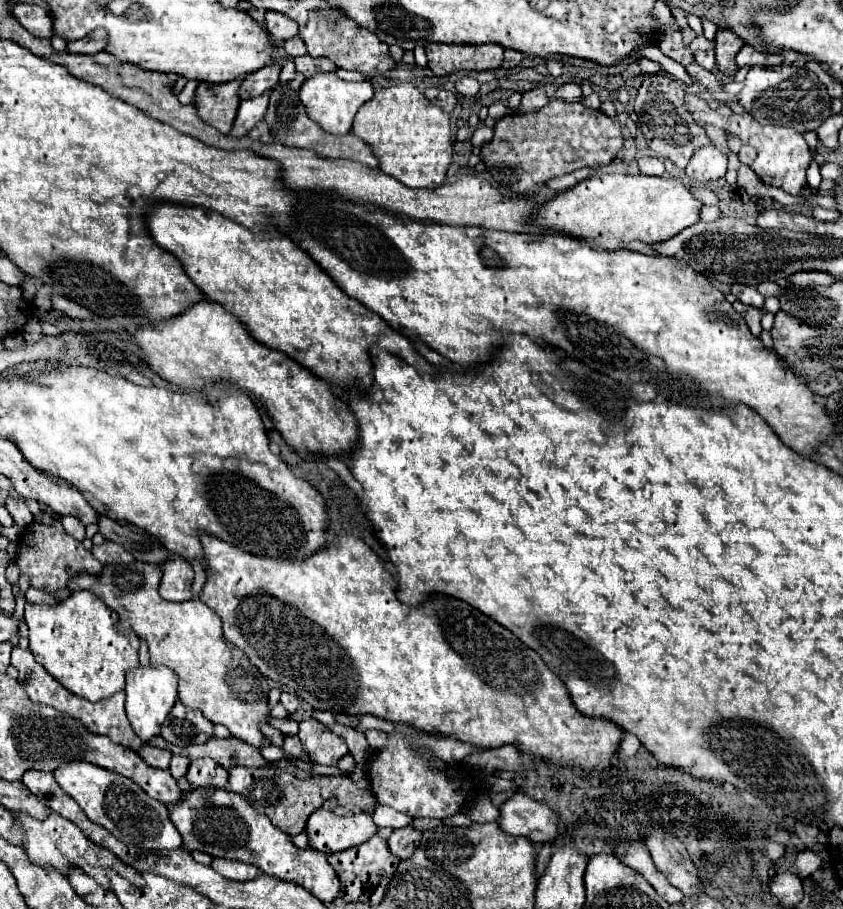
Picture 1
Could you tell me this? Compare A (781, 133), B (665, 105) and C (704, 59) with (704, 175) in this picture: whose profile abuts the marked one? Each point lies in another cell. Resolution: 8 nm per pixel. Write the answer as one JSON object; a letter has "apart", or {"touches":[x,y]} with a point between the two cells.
{"A":"apart","B":{"touches":[694,154]},"C":"apart"}

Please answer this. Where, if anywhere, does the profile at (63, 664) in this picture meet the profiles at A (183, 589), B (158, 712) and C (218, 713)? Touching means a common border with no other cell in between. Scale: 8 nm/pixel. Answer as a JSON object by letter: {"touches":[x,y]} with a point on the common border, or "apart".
{"A":"apart","B":{"touches":[126,675]},"C":{"touches":[110,610]}}

